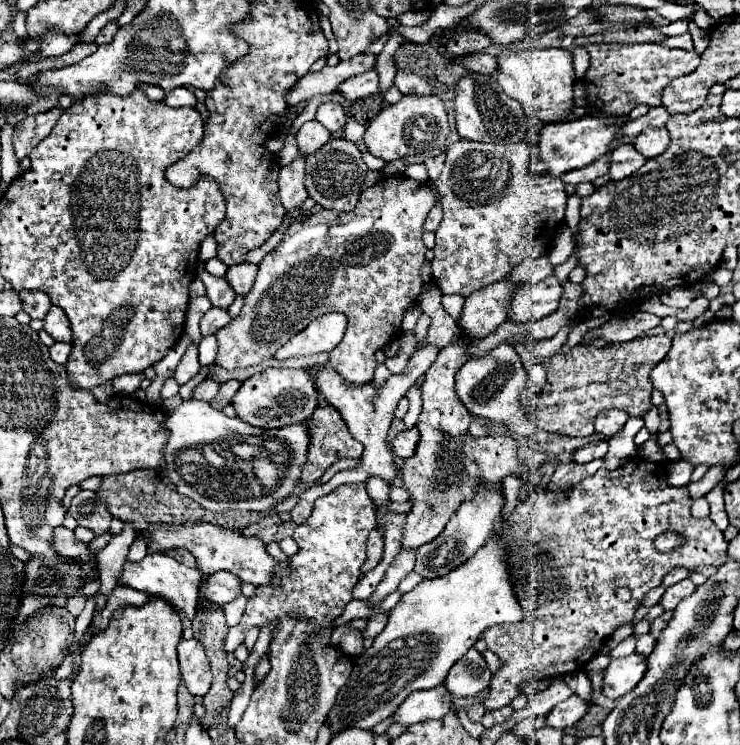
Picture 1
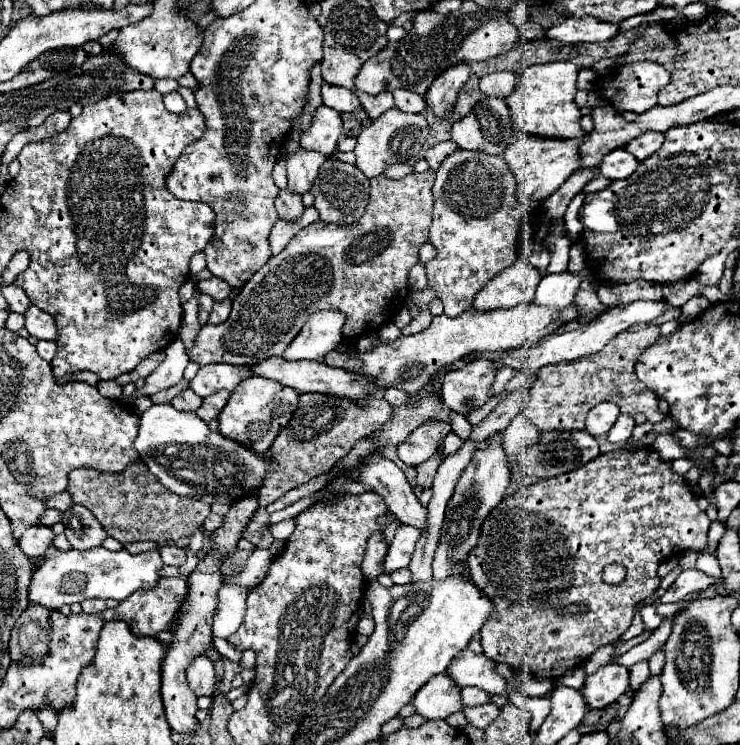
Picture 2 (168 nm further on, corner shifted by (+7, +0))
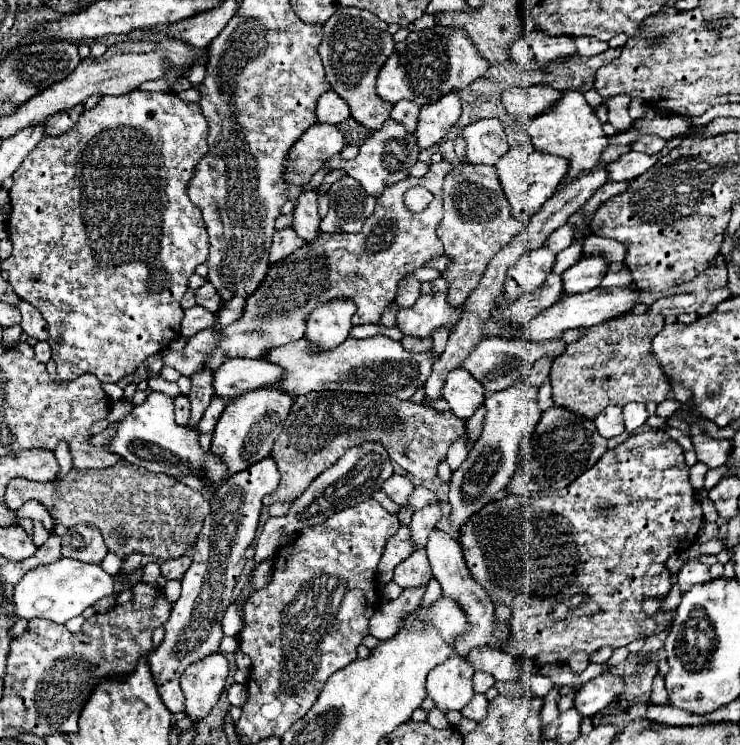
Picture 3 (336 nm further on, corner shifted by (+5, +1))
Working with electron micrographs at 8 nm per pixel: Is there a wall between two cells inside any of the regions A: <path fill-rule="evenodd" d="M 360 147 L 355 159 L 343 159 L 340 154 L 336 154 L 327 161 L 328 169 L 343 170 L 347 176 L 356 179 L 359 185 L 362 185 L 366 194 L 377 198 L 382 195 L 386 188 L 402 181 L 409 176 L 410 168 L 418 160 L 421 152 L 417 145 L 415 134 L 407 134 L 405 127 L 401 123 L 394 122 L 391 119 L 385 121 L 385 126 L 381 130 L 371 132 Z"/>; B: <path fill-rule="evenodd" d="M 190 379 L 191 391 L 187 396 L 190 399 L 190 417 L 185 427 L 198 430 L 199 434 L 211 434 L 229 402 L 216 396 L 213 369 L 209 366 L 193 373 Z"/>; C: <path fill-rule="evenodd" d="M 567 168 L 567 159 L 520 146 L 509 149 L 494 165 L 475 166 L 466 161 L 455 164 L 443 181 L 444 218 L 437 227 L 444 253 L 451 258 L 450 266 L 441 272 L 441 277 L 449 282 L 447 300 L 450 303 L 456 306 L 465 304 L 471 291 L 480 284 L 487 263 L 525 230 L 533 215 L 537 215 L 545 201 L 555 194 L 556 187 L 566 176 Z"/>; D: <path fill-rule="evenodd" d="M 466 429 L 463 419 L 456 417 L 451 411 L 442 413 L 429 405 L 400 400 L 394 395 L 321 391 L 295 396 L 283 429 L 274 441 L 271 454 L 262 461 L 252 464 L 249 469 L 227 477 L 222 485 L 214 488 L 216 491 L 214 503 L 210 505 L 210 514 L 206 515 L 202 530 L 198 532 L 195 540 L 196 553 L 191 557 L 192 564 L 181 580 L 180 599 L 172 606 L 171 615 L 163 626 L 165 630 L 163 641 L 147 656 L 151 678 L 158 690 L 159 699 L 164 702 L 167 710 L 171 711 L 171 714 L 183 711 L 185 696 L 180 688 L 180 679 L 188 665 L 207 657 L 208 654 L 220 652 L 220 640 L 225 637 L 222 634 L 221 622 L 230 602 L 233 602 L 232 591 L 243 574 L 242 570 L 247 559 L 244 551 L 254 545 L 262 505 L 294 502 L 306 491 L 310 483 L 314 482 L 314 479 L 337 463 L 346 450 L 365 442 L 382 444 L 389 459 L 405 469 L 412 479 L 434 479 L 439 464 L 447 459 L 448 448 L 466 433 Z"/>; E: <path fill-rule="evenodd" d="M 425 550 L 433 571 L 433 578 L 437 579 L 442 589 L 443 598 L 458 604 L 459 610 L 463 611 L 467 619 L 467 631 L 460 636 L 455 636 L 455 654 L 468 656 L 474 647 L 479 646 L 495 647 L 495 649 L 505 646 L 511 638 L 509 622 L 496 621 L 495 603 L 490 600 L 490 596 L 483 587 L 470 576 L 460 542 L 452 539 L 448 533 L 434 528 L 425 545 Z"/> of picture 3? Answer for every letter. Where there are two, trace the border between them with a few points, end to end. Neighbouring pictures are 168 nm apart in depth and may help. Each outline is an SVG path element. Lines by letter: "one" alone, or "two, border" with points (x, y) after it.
A: one
B: two, border (215, 396), (205, 408), (197, 423), (197, 429)
C: two, border (494, 165), (493, 167), (496, 171), (502, 193), (509, 205), (509, 212), (525, 227)
D: two, border (272, 453), (279, 471), (279, 483), (274, 490), (262, 499), (263, 504)
E: one

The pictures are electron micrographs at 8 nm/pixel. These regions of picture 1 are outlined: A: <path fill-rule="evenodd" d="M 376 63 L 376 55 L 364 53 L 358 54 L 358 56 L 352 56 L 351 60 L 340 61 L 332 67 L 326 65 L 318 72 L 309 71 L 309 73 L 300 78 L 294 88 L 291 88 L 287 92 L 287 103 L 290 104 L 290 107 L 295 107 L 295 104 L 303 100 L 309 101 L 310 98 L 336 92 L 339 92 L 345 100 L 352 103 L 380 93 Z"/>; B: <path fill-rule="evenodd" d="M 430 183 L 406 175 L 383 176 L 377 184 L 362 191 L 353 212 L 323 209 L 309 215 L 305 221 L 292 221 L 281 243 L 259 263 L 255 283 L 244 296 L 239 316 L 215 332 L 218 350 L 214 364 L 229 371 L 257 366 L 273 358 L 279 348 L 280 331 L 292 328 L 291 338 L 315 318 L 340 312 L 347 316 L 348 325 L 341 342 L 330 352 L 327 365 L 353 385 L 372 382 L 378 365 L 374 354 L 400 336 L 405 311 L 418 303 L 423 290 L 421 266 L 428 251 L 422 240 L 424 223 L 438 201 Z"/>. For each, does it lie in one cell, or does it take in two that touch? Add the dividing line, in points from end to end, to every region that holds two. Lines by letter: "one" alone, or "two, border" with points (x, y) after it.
A: two, border (375, 69), (364, 71), (359, 75), (353, 75), (345, 79), (336, 88), (336, 91)
B: one

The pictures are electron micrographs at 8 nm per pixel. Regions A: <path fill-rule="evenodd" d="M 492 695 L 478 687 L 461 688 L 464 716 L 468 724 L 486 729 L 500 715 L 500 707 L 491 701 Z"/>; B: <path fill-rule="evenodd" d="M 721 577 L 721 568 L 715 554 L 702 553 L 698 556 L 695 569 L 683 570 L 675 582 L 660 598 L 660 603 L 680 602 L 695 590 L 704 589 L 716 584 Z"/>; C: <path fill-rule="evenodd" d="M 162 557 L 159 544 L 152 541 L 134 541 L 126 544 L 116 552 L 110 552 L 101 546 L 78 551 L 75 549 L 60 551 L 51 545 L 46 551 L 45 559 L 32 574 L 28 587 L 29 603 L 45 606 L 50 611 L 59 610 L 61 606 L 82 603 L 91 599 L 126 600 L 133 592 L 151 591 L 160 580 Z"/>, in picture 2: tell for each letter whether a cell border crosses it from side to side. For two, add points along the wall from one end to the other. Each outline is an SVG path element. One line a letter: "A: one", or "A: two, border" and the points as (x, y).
A: two, border (491, 701), (477, 705), (463, 708)
B: two, border (695, 569), (697, 568), (703, 573), (717, 578)
C: two, border (124, 547), (129, 553), (133, 554), (149, 549), (158, 549)

